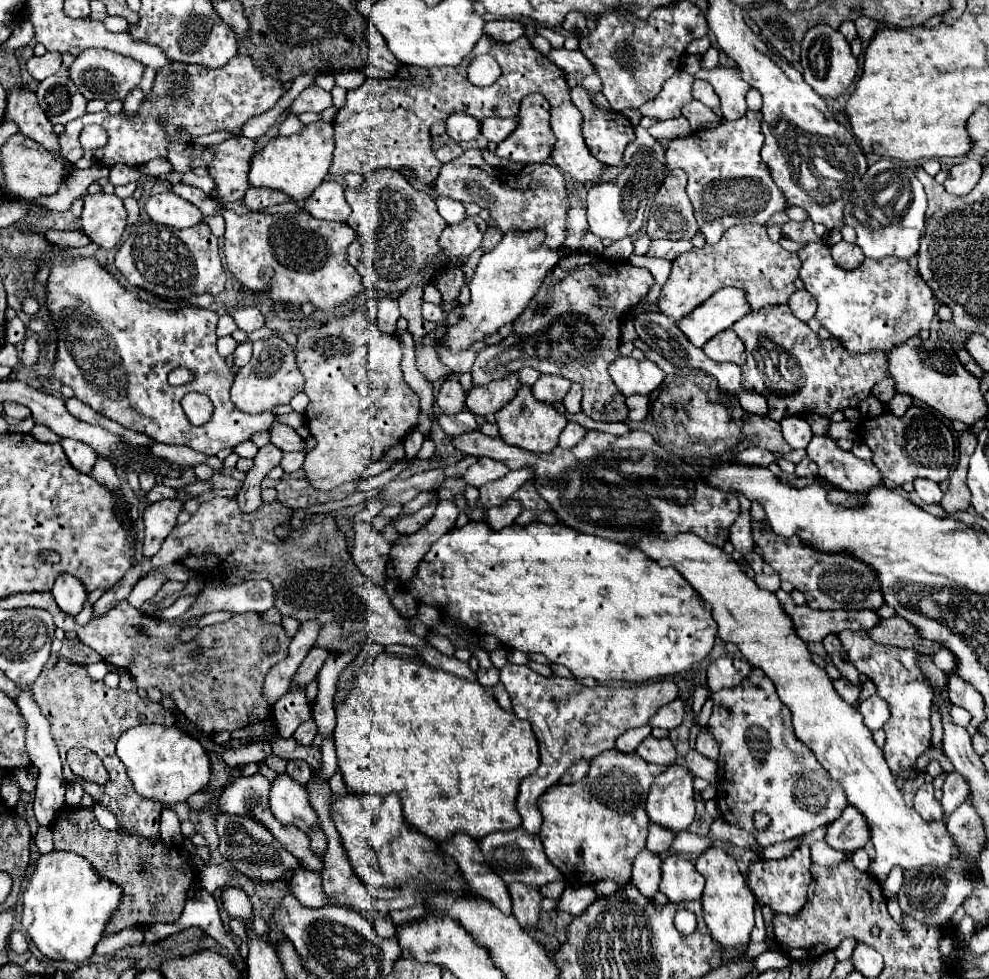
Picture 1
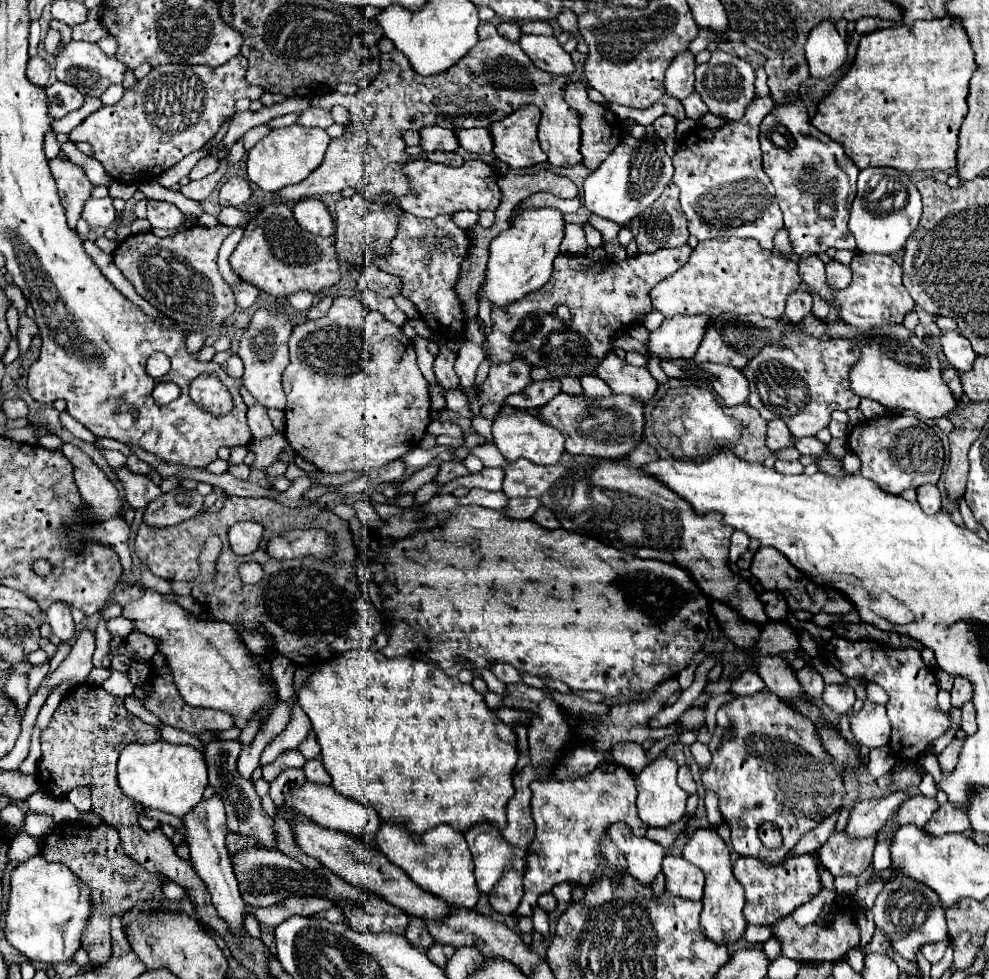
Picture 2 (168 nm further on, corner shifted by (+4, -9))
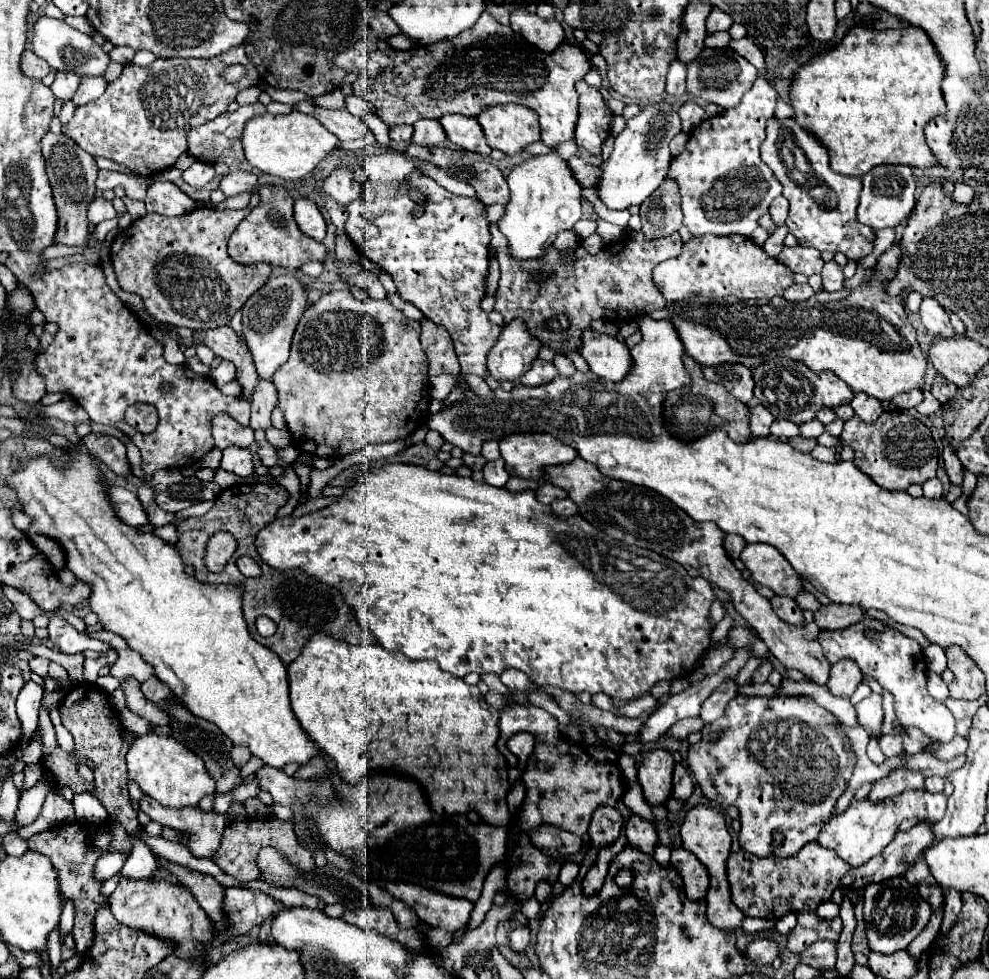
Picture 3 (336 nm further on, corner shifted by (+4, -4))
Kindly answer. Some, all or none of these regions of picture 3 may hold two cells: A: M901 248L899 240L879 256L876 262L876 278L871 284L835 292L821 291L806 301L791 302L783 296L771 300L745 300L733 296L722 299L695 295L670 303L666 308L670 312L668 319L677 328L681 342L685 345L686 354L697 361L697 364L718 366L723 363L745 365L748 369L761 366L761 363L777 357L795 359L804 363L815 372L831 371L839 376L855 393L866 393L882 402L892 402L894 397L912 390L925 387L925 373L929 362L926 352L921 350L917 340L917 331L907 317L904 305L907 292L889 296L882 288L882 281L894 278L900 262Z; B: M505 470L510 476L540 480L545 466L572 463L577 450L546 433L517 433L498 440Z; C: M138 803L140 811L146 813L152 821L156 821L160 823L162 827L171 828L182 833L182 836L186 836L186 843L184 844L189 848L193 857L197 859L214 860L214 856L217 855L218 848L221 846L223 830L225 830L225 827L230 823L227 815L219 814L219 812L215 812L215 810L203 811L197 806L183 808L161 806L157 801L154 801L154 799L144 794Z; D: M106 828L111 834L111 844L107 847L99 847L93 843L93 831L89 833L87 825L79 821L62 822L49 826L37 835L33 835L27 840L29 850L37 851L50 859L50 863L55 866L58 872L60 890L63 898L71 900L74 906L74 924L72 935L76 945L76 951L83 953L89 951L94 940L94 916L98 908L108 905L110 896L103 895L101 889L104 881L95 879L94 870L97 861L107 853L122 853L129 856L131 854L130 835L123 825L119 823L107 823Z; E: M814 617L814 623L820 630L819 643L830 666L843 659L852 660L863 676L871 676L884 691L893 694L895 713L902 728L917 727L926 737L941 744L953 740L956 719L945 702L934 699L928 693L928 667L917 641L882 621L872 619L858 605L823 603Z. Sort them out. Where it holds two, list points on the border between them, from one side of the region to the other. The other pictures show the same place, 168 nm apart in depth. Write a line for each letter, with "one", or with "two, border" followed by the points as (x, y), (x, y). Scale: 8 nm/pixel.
A: one
B: one
C: one
D: one
E: two, border (871, 619), (862, 619), (840, 629), (820, 630)

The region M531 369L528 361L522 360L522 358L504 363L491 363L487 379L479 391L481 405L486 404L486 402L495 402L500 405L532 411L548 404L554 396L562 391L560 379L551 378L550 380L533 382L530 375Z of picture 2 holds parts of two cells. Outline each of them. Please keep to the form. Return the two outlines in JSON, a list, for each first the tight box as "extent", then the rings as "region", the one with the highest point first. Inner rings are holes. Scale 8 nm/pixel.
[{"extent":[480,358,531,405],"region":[[[522,358],[504,363],[491,363],[487,379],[480,387],[481,405],[495,402],[504,405],[505,398],[529,386],[531,365]]]},{"extent":[504,378,562,410],"region":[[[551,378],[550,380],[541,380],[540,382],[531,382],[525,390],[511,394],[505,398],[504,405],[519,408],[521,410],[537,410],[541,406],[548,404],[562,391],[560,379]]]}]

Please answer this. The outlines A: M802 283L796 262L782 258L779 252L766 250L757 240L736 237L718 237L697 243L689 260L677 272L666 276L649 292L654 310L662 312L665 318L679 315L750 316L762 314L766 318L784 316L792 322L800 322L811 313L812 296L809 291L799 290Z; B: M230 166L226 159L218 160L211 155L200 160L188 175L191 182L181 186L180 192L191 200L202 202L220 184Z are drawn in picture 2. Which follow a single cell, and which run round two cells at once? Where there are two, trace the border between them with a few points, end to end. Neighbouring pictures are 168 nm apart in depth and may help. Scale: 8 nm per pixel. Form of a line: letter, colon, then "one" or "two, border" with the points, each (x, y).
A: two, border (798, 289), (786, 299), (783, 310), (784, 315)
B: two, border (220, 161), (215, 171), (191, 182)

